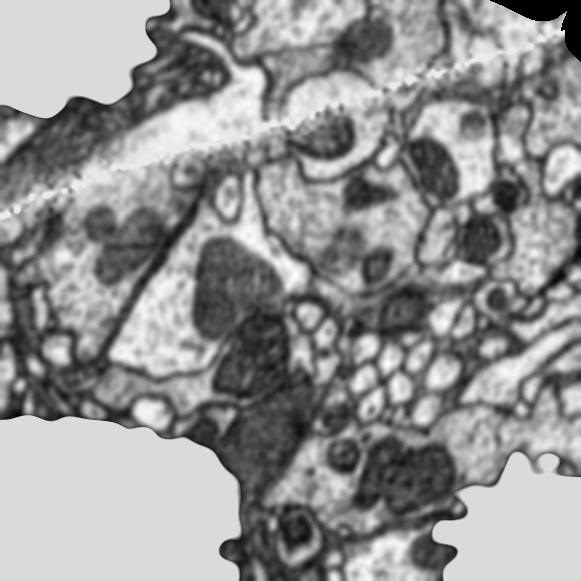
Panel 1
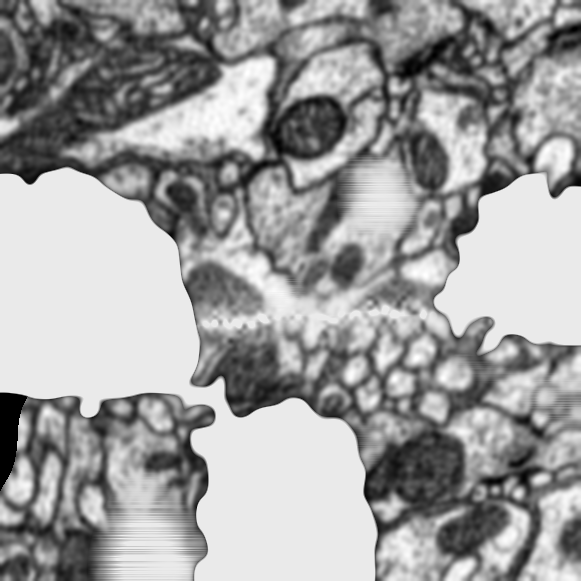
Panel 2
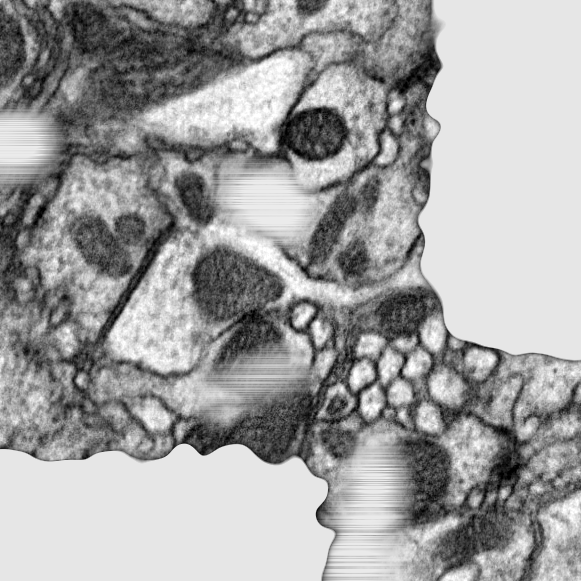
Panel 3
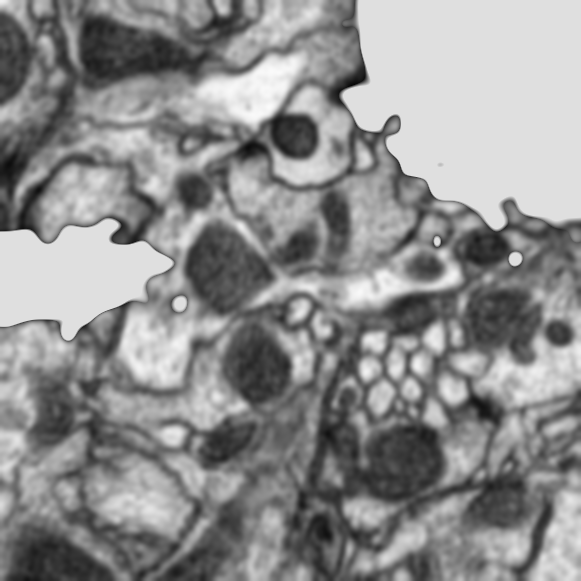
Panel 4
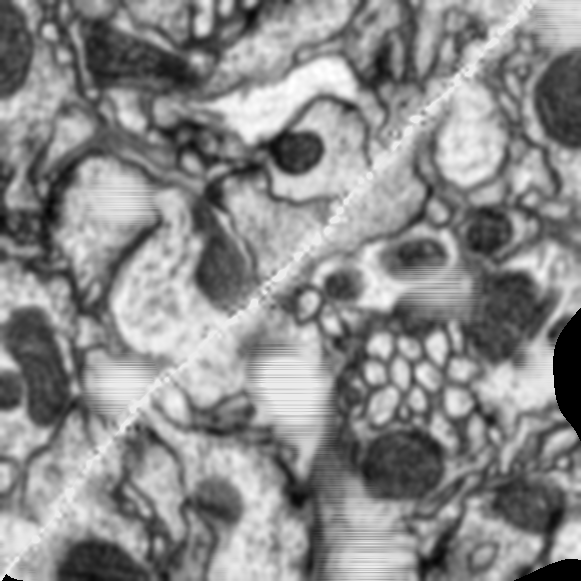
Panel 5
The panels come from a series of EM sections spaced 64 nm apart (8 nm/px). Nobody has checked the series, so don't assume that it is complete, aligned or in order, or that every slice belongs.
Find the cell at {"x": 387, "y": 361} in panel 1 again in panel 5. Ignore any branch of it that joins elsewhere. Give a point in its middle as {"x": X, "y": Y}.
{"x": 401, "y": 374}

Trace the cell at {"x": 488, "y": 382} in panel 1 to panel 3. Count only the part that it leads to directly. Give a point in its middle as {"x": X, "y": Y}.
{"x": 496, "y": 412}

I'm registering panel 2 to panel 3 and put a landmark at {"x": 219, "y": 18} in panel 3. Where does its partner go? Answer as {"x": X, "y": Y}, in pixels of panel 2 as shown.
{"x": 191, "y": 27}

